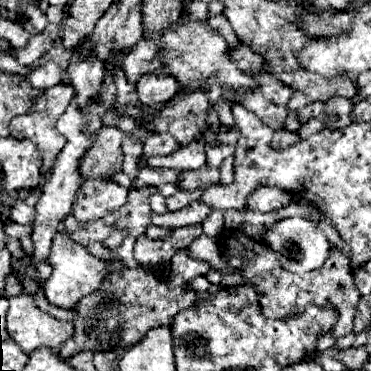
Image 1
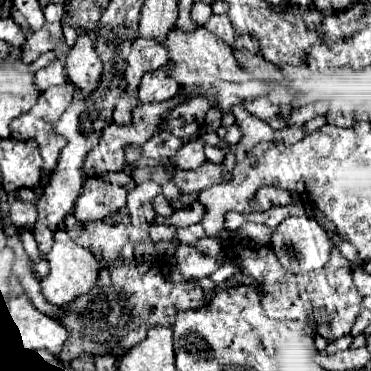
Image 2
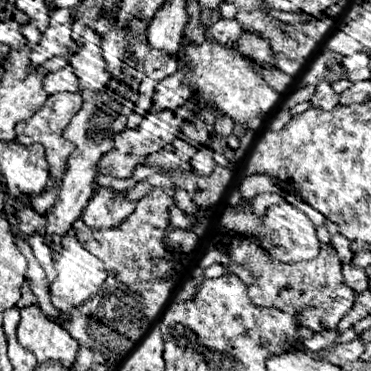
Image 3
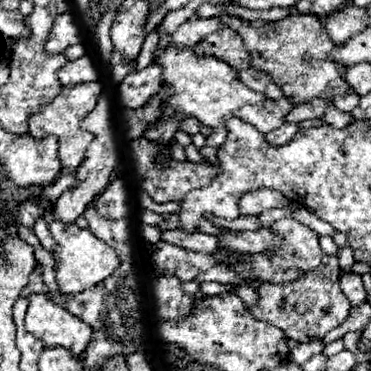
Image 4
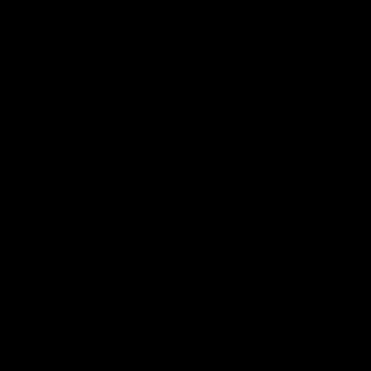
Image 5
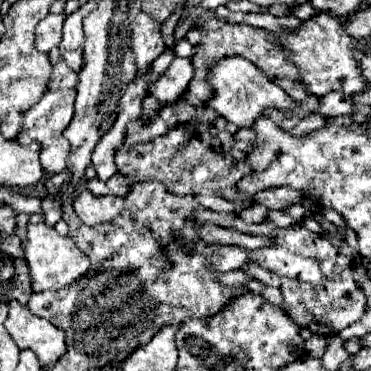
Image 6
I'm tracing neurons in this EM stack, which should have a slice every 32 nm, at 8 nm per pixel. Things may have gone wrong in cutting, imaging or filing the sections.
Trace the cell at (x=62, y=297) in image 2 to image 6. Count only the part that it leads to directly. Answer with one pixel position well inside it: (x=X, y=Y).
(x=55, y=261)

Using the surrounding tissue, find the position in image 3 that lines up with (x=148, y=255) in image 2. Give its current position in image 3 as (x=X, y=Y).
(x=159, y=263)

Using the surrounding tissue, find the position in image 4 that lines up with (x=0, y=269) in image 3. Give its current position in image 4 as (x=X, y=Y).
(x=6, y=258)

